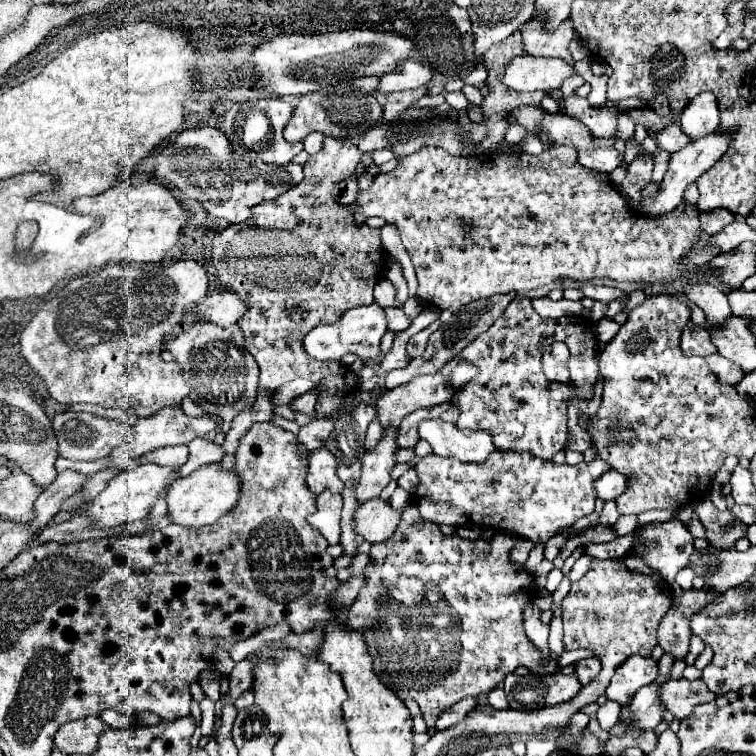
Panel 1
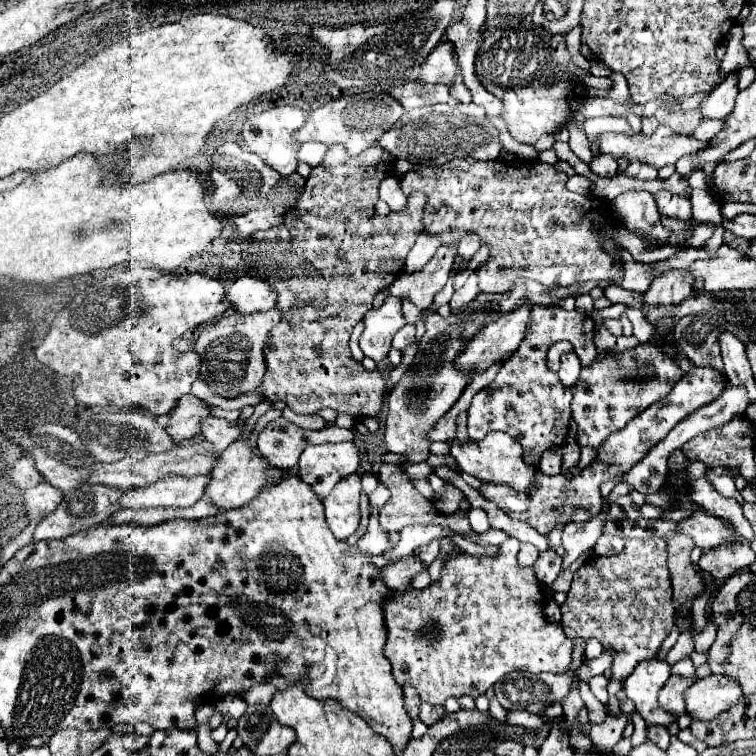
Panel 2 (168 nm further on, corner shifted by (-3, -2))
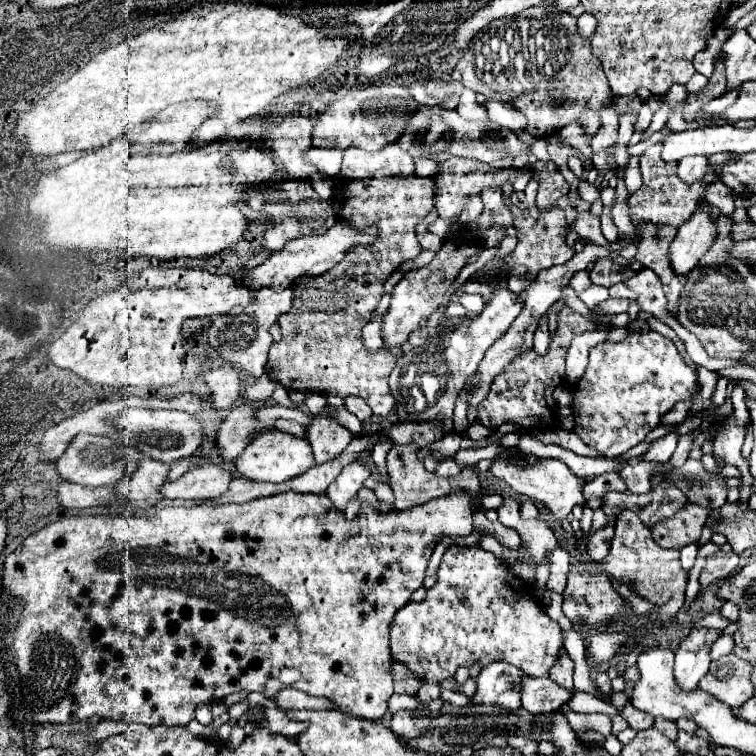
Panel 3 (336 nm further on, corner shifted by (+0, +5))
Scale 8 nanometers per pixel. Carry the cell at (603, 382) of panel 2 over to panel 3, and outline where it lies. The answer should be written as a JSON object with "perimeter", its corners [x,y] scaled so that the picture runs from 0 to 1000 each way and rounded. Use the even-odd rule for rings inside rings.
{"perimeter":[[[864,437],[832,442],[819,455],[790,455],[758,519],[758,571],[795,603],[821,603],[851,585],[896,532],[911,529],[922,511],[922,492],[901,476],[885,447]]]}

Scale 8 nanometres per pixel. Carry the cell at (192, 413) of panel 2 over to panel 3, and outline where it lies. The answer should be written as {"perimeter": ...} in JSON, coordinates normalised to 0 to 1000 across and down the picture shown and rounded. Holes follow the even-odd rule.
{"perimeter":[[[295,481],[290,487],[282,487],[274,500],[271,508],[276,513],[276,526],[279,526],[279,537],[282,540],[306,540],[321,521],[324,516],[324,505],[316,495],[316,489],[311,489],[303,481]]]}

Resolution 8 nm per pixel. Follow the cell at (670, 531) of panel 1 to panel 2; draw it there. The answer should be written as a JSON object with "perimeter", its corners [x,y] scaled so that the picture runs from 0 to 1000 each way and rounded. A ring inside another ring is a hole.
{"perimeter":[[[923,676],[915,684],[902,689],[899,705],[918,713],[918,721],[926,726],[944,726],[952,718],[968,718],[971,710],[960,702],[955,689],[937,676]]]}

